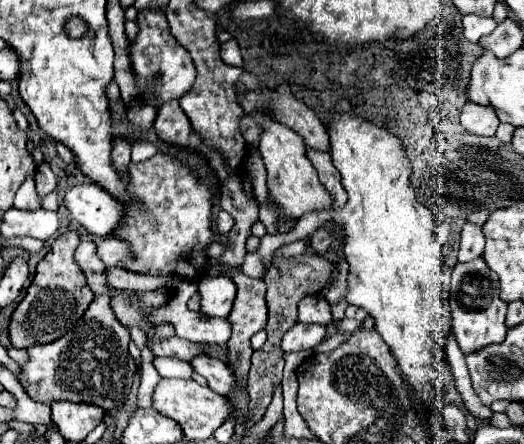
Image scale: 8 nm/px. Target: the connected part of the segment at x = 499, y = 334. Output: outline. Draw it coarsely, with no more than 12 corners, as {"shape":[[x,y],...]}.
{"shape":[[482,256],[452,270],[464,354],[502,342],[508,304]]}

